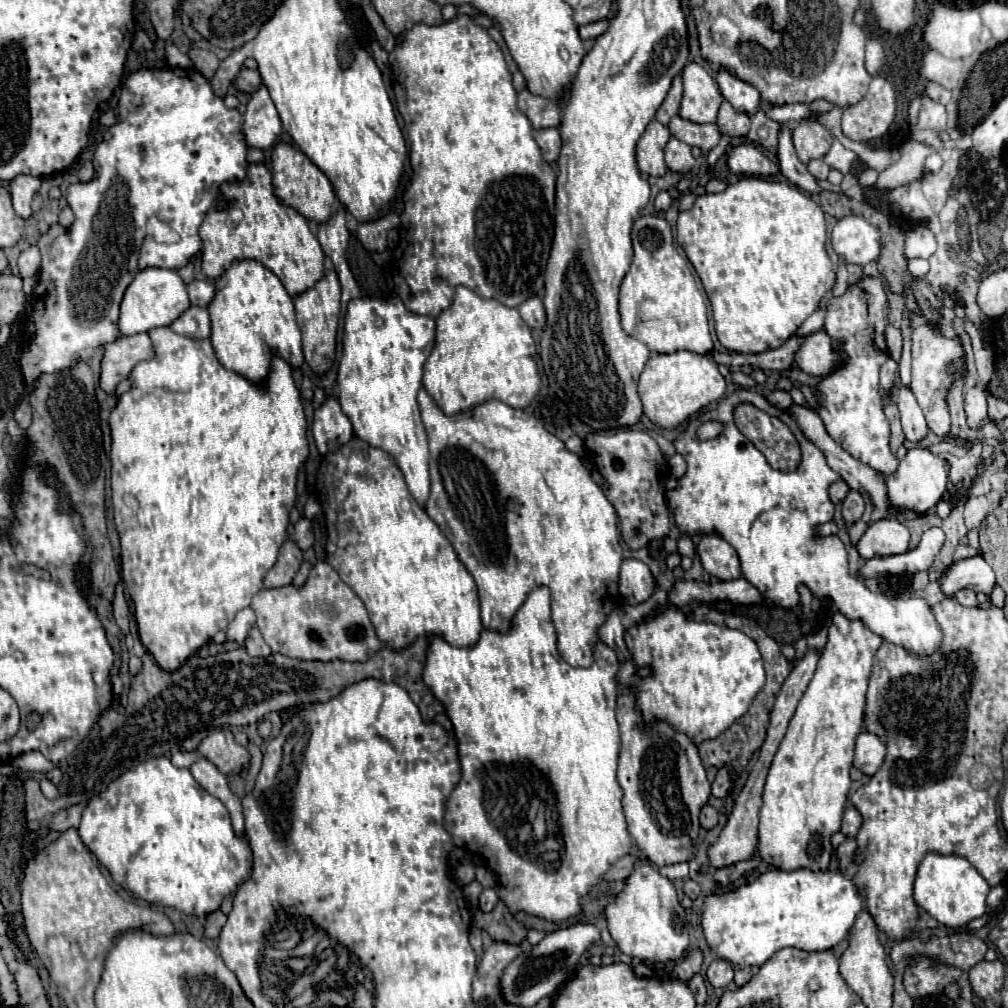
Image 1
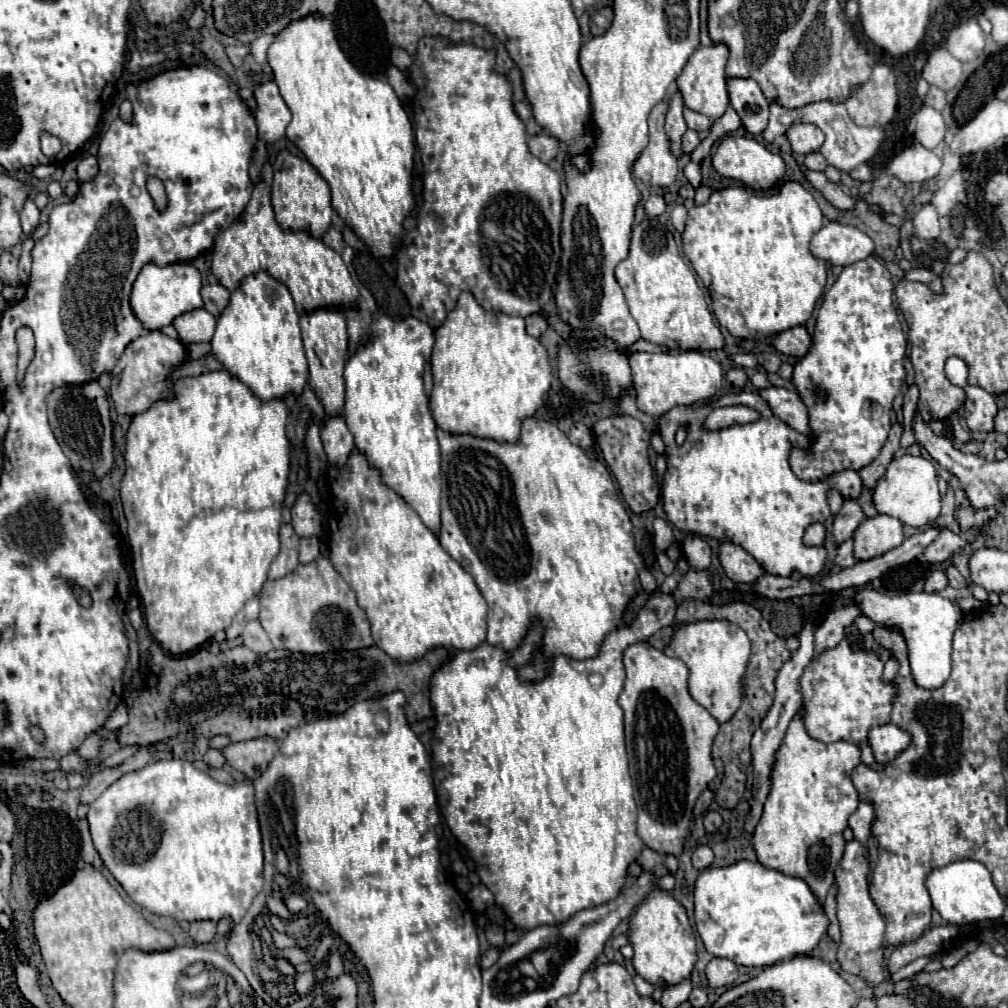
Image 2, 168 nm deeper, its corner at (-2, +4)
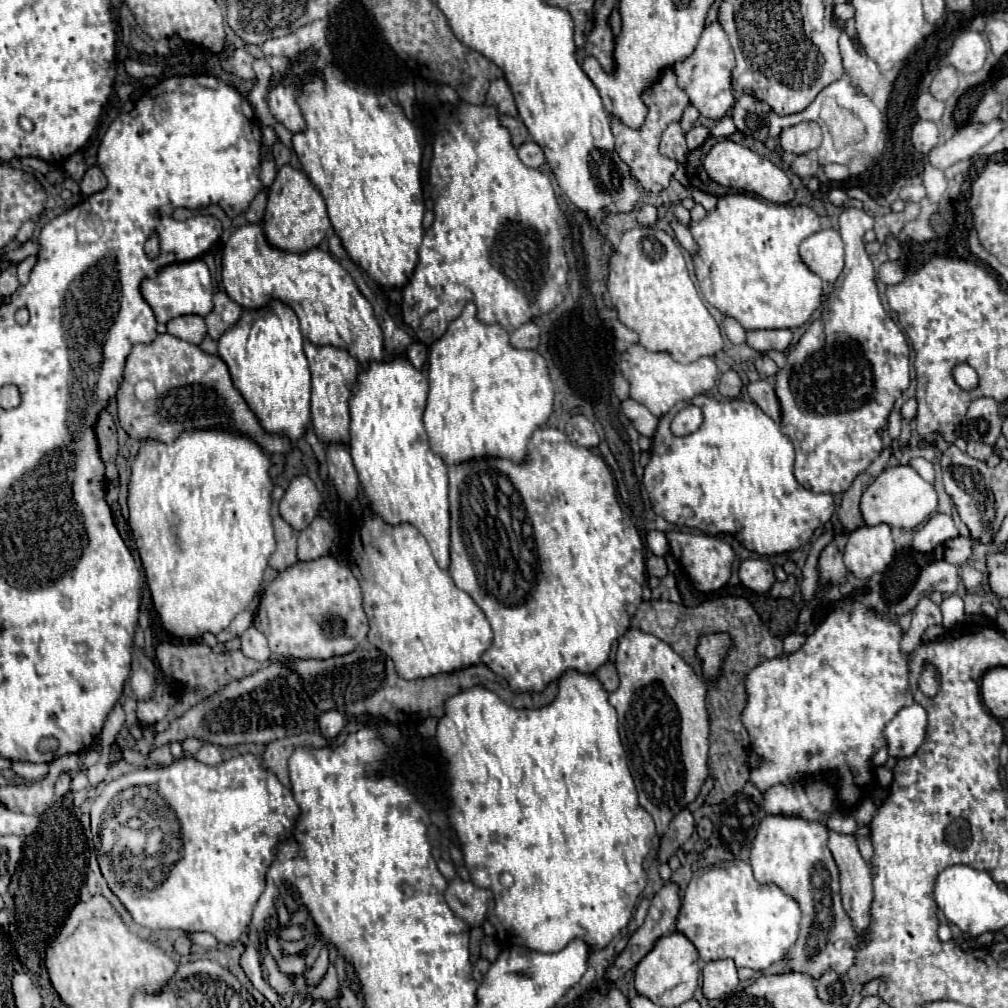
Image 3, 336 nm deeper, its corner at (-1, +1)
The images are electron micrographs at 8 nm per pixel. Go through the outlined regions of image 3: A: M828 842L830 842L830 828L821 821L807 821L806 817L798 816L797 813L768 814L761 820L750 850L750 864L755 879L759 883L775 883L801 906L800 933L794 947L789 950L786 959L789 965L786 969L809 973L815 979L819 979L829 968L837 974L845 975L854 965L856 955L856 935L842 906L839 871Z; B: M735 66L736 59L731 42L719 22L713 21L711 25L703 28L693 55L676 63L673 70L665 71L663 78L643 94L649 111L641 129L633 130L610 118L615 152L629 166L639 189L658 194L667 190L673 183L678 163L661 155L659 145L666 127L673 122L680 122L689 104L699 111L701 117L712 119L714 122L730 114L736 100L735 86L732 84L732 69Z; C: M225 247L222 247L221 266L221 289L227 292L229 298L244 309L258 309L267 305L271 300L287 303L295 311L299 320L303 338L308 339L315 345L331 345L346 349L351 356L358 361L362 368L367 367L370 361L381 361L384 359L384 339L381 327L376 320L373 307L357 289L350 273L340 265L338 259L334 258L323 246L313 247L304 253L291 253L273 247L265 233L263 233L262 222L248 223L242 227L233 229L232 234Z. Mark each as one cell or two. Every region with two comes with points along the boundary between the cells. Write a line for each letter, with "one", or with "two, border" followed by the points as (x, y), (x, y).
A: one
B: two, border (672, 70), (676, 84), (687, 95), (690, 103)
C: one

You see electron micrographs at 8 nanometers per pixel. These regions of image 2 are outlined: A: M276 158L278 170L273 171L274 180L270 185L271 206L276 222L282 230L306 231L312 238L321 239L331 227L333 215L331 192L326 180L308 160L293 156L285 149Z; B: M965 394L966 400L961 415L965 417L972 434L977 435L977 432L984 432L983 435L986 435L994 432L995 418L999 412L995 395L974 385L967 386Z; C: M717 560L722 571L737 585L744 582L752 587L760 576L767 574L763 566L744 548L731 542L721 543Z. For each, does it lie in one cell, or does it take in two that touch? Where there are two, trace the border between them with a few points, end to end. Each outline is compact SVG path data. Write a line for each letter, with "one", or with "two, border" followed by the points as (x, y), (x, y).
A: one
B: one
C: one

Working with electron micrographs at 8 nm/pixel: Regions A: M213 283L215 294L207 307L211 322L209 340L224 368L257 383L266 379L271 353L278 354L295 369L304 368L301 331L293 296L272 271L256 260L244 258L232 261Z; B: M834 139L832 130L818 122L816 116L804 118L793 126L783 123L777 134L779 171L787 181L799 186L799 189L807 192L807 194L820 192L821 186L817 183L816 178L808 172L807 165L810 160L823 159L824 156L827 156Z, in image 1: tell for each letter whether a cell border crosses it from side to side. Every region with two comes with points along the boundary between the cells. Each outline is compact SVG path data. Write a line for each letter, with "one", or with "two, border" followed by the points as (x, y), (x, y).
A: one
B: two, border (791, 126), (790, 135), (795, 154), (807, 164)

